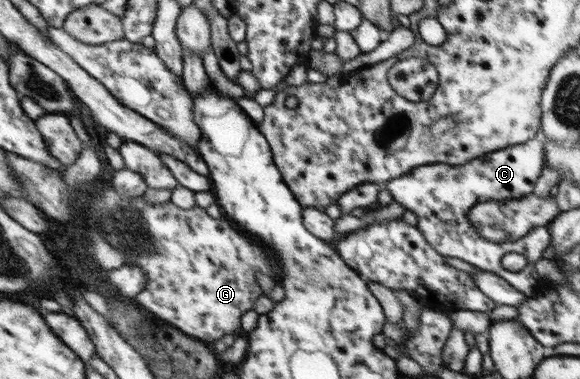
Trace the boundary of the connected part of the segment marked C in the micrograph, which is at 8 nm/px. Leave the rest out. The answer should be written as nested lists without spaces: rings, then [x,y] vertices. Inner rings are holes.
[[[538,139],[492,151],[488,155],[470,160],[470,165],[430,164],[414,168],[396,179],[387,181],[384,187],[390,190],[393,200],[419,216],[417,228],[446,257],[457,257],[475,268],[492,271],[504,279],[522,294],[532,297],[539,286],[540,276],[537,272],[537,261],[542,259],[544,249],[550,243],[550,231],[547,226],[533,228],[528,235],[518,241],[494,242],[482,237],[473,225],[470,213],[478,202],[486,200],[518,200],[534,191],[536,179],[544,174],[545,146]],[[520,253],[528,259],[528,264],[520,271],[508,271],[502,261],[505,254]]]

